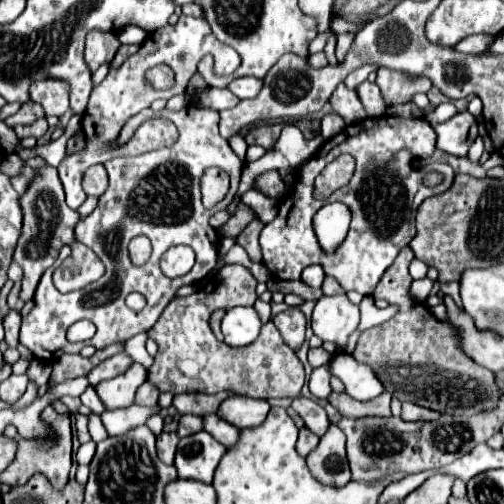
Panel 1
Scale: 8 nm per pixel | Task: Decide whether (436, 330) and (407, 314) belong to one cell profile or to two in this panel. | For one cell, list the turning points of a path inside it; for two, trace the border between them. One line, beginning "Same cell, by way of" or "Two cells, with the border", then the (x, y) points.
Same cell, by way of (423, 320)

